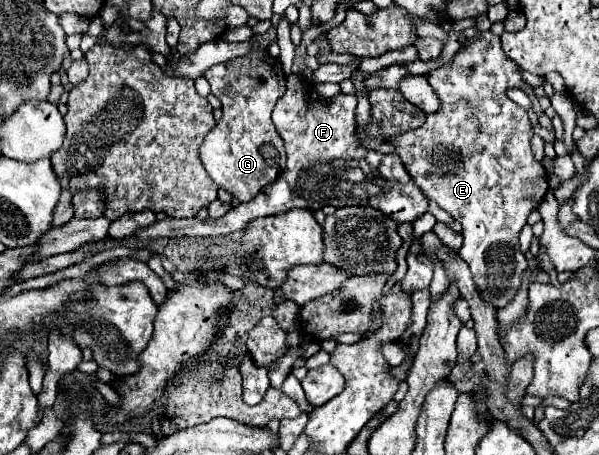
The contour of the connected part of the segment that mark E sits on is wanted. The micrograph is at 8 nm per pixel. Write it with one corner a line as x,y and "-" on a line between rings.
481,32
475,40
459,48
449,64
425,74
441,100
441,108
427,114
423,126
387,138
387,142
393,144
395,152
401,156
411,180
427,196
427,200
437,202
445,212
463,224
465,242
459,248
459,256
471,266
475,286
479,288
483,300
495,308
507,306
515,298
515,292
519,292
519,282
529,266
527,258
519,250
519,232
527,224
529,212
541,204
541,198
549,188
547,172
541,162
533,158
529,146
533,136
529,116
505,94
509,88
521,88
521,72
519,64
503,52
499,36
493,32

